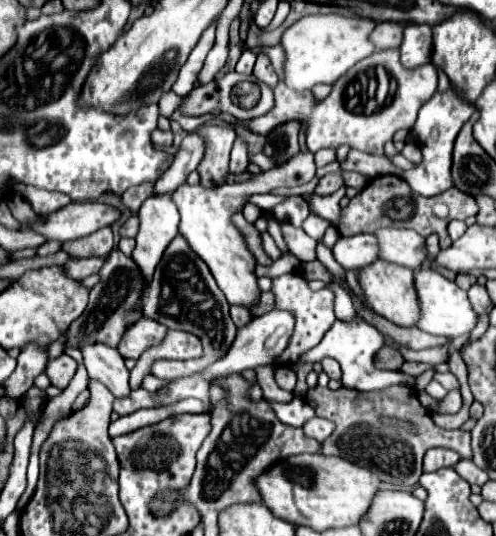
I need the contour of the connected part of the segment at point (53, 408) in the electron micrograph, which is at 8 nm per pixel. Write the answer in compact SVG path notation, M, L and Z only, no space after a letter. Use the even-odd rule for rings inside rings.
M80 365L78 367L78 381L70 381L70 385L64 389L64 393L60 397L52 397L46 403L44 413L42 413L42 419L40 419L36 431L34 431L34 437L32 437L30 463L28 463L28 487L26 487L24 495L18 501L18 511L24 509L24 505L30 501L30 497L34 495L34 489L36 489L36 481L38 481L38 451L40 451L40 445L48 439L54 423L60 421L62 415L66 417L66 415L72 413L72 403L78 397L78 393L82 393L82 389L88 389L88 381L90 381L90 377L86 373L86 367Z

